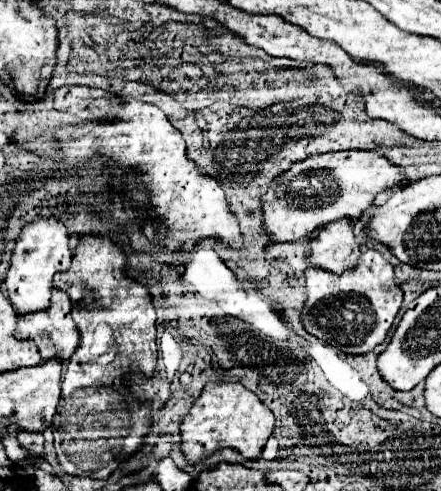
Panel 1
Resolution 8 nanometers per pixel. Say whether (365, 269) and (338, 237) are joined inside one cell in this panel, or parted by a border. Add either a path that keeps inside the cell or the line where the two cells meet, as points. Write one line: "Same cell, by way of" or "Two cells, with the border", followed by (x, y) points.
Two cells, with the border (310, 266), (332, 271), (334, 274), (340, 275), (343, 271), (351, 270), (354, 267), (354, 264), (358, 262), (361, 256), (363, 247)

